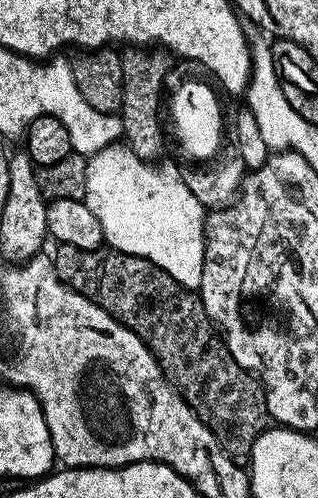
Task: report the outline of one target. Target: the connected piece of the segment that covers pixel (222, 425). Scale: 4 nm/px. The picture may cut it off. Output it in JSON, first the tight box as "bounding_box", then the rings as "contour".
{"bounding_box":[52,245,267,460],"contour":[[[58,245],[52,255],[53,266],[61,282],[67,283],[97,306],[102,306],[117,322],[121,322],[148,348],[161,366],[169,383],[177,389],[181,399],[199,416],[199,420],[217,438],[219,445],[234,460],[252,455],[255,440],[267,426],[264,389],[254,375],[242,368],[231,356],[213,322],[207,316],[200,297],[179,285],[166,270],[160,270],[151,260],[134,254],[124,254],[112,248],[84,250]]]}

